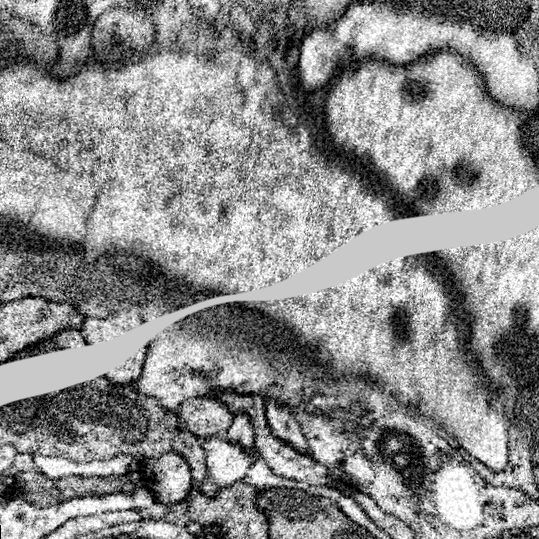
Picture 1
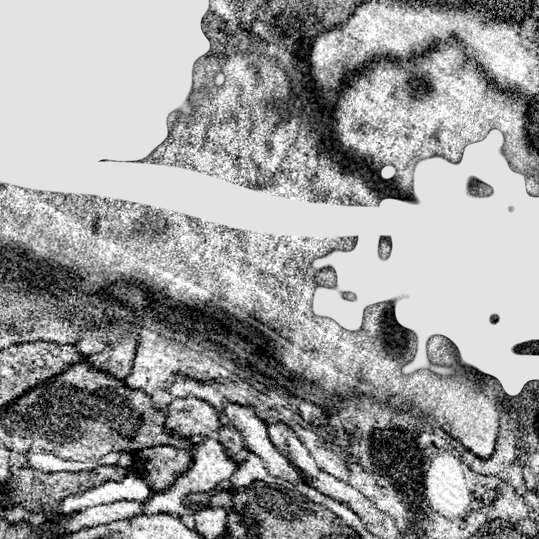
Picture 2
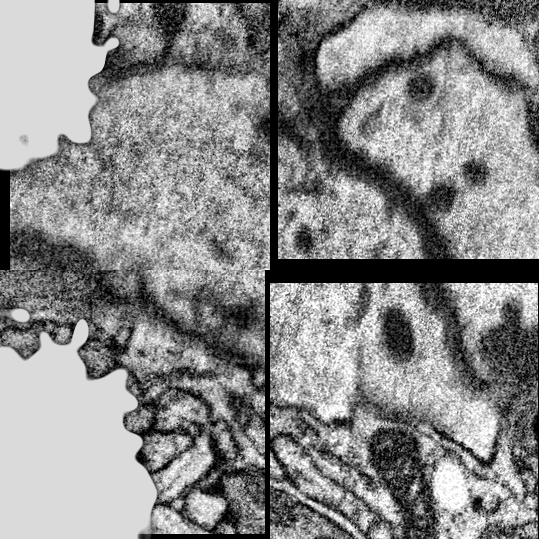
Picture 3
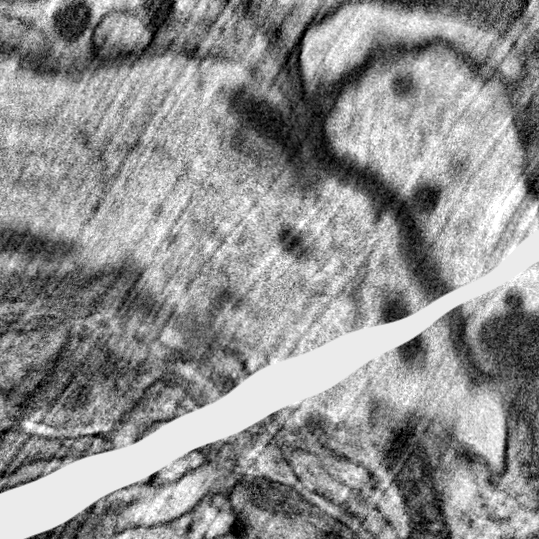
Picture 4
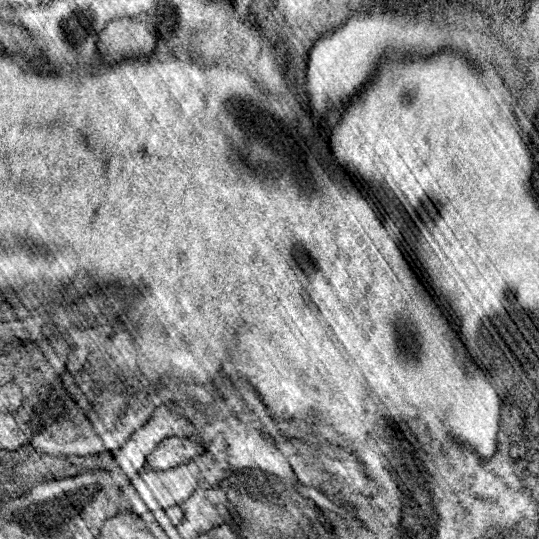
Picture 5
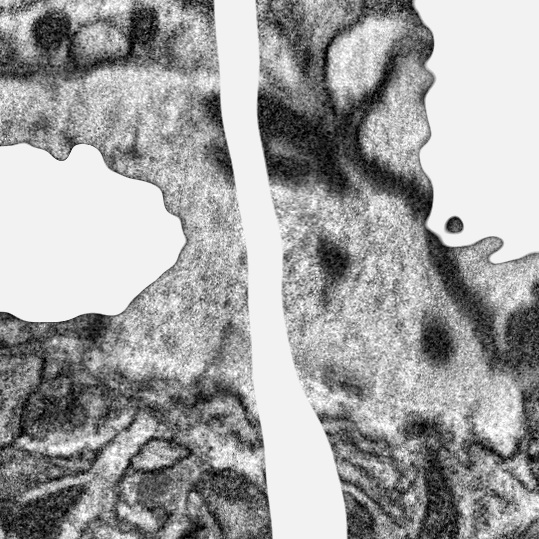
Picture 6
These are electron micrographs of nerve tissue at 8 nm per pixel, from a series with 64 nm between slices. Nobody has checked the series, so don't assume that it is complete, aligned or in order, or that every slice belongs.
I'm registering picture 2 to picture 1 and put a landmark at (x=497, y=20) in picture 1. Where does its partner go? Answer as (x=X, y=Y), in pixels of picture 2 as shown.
(x=501, y=11)

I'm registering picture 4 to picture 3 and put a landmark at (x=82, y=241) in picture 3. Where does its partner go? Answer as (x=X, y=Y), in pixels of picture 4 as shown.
(x=71, y=235)

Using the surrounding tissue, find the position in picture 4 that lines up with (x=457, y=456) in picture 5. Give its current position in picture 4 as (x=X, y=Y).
(x=467, y=474)

